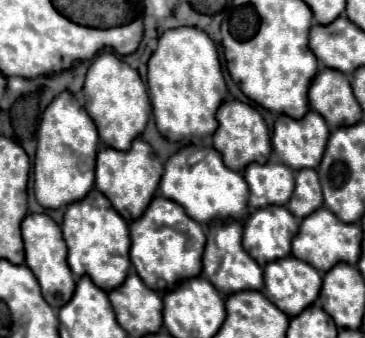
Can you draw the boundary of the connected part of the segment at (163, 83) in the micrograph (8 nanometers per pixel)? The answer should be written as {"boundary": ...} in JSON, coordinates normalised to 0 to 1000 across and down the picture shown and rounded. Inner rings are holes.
{"boundary":[[[482,80],[482,86],[449,92],[433,115],[427,151],[405,180],[405,269],[411,269],[427,376],[455,411],[493,417],[499,405],[553,405],[553,399],[586,393],[597,376],[592,322],[603,317],[619,281],[619,246],[614,246],[586,121],[553,86],[537,86],[537,80]]]}

